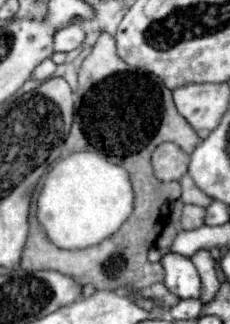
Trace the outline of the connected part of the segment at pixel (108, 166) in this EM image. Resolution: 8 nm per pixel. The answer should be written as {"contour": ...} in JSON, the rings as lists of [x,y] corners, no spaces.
{"contour":[[[84,150],[52,164],[36,202],[36,218],[54,246],[84,250],[88,246],[98,246],[104,238],[112,238],[130,218],[132,208],[134,190],[130,174],[120,164]]]}

